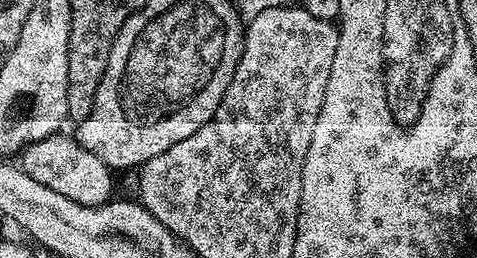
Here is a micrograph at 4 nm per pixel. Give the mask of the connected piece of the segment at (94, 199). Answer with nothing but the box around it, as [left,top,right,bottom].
[20,134,115,204]

